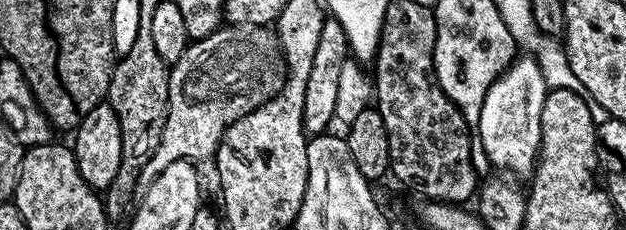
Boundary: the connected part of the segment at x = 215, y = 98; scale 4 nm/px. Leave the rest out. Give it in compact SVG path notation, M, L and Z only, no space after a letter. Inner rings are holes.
M222 25L207 37L192 40L177 63L172 64L168 79L167 121L161 130L155 153L149 158L147 165L143 165L141 183L145 185L155 181L159 172L175 161L212 160L216 156L217 146L225 138L226 129L247 113L259 109L259 105L274 99L281 91L281 86L285 84L285 61L281 58L281 46L277 43L277 36L268 26Z

